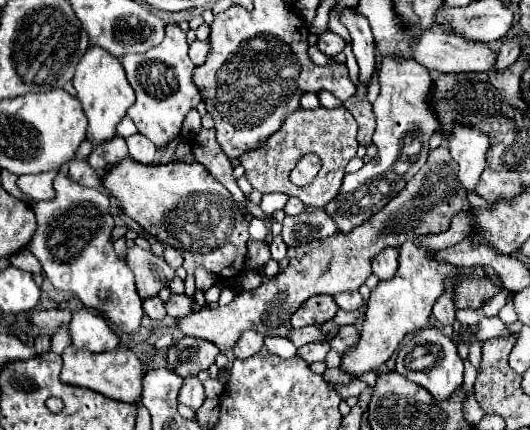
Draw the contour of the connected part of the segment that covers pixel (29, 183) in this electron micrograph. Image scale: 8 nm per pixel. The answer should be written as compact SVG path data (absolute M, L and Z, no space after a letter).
M51 170L51 172L43 172L43 174L33 174L33 176L19 176L17 186L21 192L25 192L31 200L51 200L53 194L53 178L59 174L61 170Z

